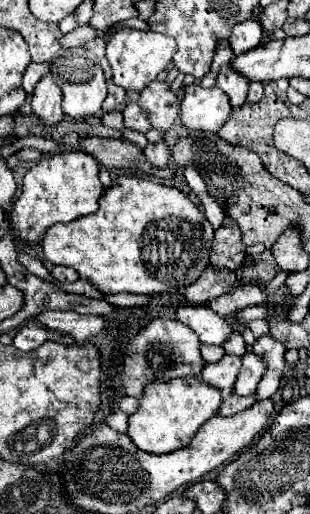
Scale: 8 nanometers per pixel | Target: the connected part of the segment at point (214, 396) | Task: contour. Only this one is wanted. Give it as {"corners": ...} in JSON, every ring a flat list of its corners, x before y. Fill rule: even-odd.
{"corners":[[176,378,170,382,150,382,146,384,142,396,138,398,138,410,128,416,128,436,144,452,168,454,190,444,198,428,216,414,220,408,222,392,204,384,200,378]]}

